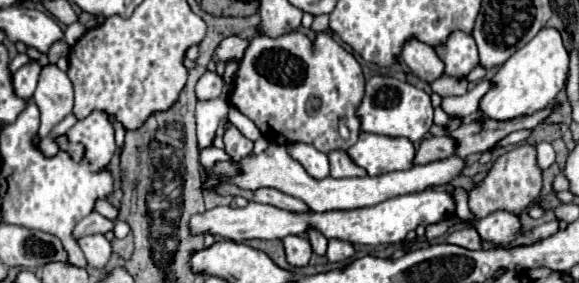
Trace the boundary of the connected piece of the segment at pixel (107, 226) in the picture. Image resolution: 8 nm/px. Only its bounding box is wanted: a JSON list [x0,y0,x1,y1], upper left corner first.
[72,212,114,240]

